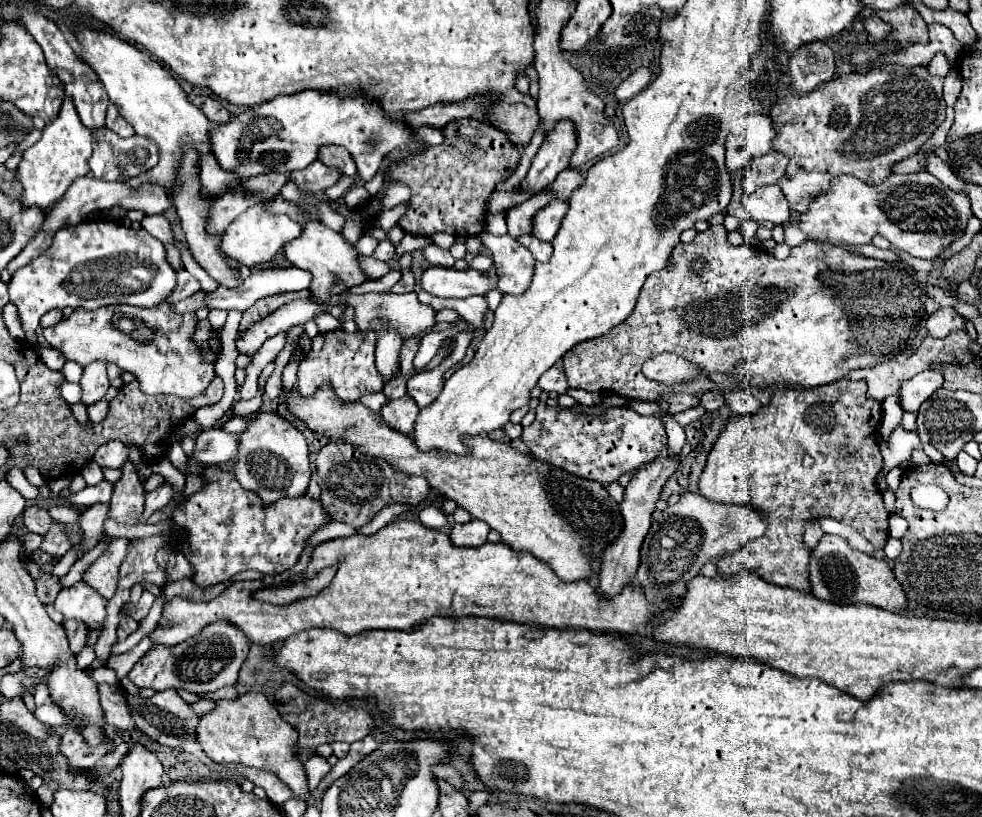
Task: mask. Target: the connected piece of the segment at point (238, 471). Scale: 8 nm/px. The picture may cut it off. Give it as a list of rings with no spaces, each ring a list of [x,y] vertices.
[[[260,412],[254,418],[248,418],[248,428],[240,434],[234,474],[242,488],[256,492],[264,500],[264,504],[286,496],[304,496],[312,476],[304,434],[276,412]]]

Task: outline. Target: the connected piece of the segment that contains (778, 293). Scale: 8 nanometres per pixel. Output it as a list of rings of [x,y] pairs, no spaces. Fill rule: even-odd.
[[[710,226],[706,232],[696,234],[690,244],[676,244],[670,254],[672,268],[658,270],[646,280],[636,310],[628,320],[624,320],[618,328],[612,328],[606,336],[586,340],[566,352],[562,368],[568,386],[582,388],[586,392],[614,392],[630,400],[646,402],[656,402],[666,392],[704,394],[708,390],[718,390],[718,386],[714,386],[708,378],[712,372],[738,378],[740,384],[748,384],[752,388],[816,388],[838,382],[852,370],[870,368],[884,362],[886,356],[900,352],[900,348],[906,346],[904,342],[910,338],[910,332],[924,316],[926,290],[920,288],[908,270],[902,270],[894,262],[866,258],[832,244],[814,242],[794,246],[786,260],[778,260],[772,254],[748,244],[732,246],[726,234],[724,226]],[[814,246],[824,246],[820,248],[820,262],[814,260]],[[694,260],[704,262],[700,274],[692,270]],[[862,282],[866,286],[864,292],[860,290]],[[660,352],[674,352],[694,364],[700,364],[704,370],[700,380],[684,386],[664,386],[648,380],[642,374],[642,364]]]

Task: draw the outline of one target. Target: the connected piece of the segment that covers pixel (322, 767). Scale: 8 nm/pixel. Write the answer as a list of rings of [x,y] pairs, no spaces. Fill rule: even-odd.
[[[312,754],[308,760],[306,760],[306,772],[308,772],[308,780],[310,780],[310,790],[314,790],[320,780],[330,772],[330,764],[324,756],[320,754]]]

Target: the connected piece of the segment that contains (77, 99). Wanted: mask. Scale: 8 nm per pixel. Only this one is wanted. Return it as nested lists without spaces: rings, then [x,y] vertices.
[[[22,8],[22,22],[24,26],[30,30],[30,34],[34,36],[34,40],[40,44],[40,48],[44,50],[46,56],[46,64],[48,68],[64,82],[66,86],[66,96],[72,98],[80,120],[84,122],[84,126],[88,128],[96,128],[96,126],[104,126],[104,116],[106,116],[106,108],[110,104],[106,90],[102,88],[102,82],[98,80],[98,76],[94,74],[92,68],[88,68],[88,64],[84,64],[74,50],[70,48],[70,44],[66,42],[64,34],[58,30],[58,26],[50,20],[46,20],[44,16],[40,16],[34,8]]]

